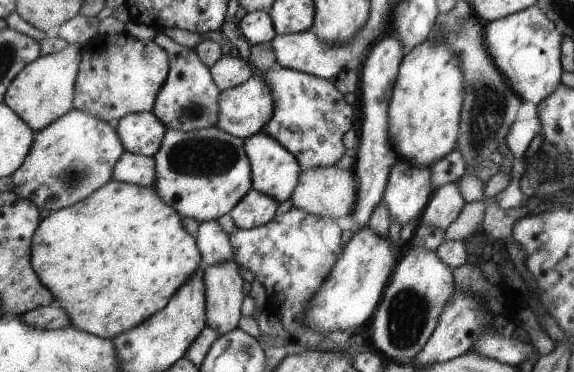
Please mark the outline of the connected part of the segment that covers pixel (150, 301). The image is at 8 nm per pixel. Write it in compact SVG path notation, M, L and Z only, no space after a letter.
M111 179L89 197L72 206L50 212L33 238L34 270L54 294L54 302L66 311L71 326L88 334L108 338L145 322L165 307L201 262L197 243L182 229L180 216L156 191Z

